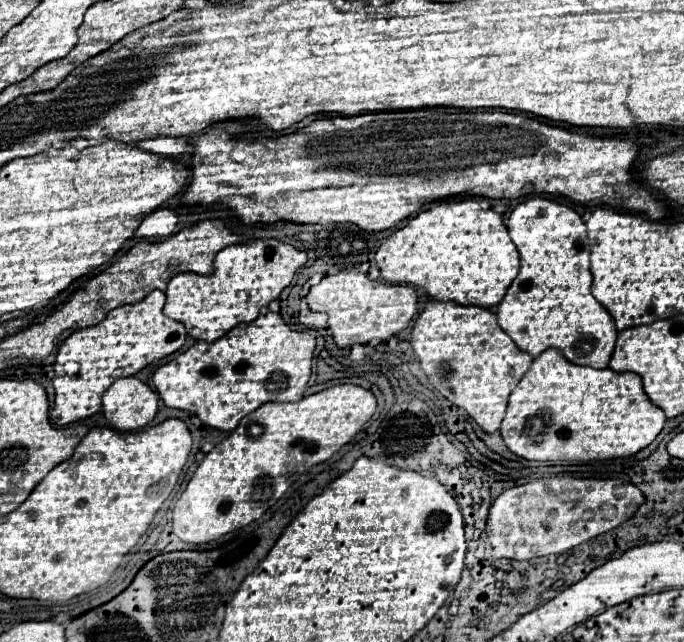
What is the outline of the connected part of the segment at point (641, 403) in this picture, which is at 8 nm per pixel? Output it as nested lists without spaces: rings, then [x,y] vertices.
[[[556,348],[544,350],[532,360],[532,366],[522,376],[510,394],[508,410],[502,420],[500,434],[506,446],[526,460],[608,460],[626,458],[646,448],[666,424],[666,414],[658,408],[642,388],[638,374],[614,372],[610,368],[596,370],[590,366],[576,366],[564,358]]]

